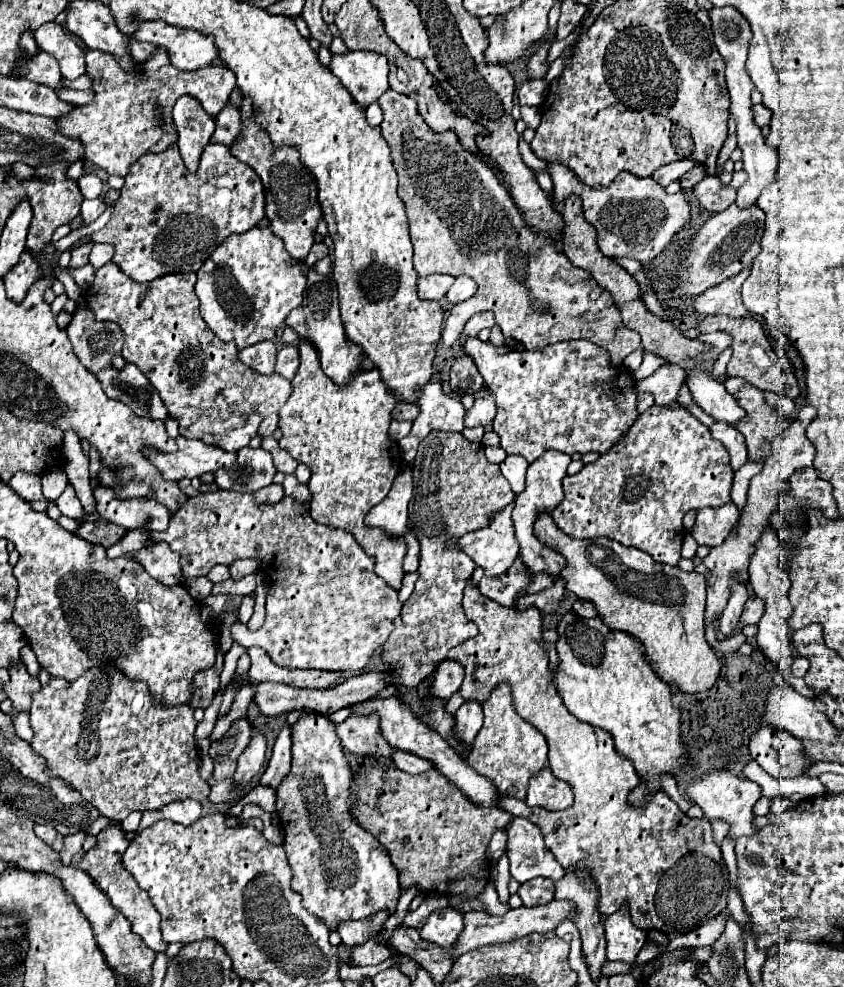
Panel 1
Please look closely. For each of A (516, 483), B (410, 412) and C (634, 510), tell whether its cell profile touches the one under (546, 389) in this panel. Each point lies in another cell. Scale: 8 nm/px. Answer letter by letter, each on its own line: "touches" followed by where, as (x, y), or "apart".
A: touches (521, 456)
B: apart
C: touches (620, 436)

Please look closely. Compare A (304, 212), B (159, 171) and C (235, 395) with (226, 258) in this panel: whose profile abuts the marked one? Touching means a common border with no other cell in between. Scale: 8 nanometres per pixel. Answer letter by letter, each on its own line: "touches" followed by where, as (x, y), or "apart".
A: touches (284, 244)
B: touches (222, 241)
C: touches (206, 322)

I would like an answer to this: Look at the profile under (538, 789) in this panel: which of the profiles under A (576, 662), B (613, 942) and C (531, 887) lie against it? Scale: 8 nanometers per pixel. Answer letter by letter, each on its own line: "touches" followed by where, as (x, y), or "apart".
A: apart
B: apart
C: apart

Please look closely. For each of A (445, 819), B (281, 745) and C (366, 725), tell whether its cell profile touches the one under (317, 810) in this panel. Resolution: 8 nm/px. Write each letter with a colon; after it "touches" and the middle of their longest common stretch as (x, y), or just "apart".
A: touches (372, 833)
B: touches (291, 756)
C: touches (340, 740)

